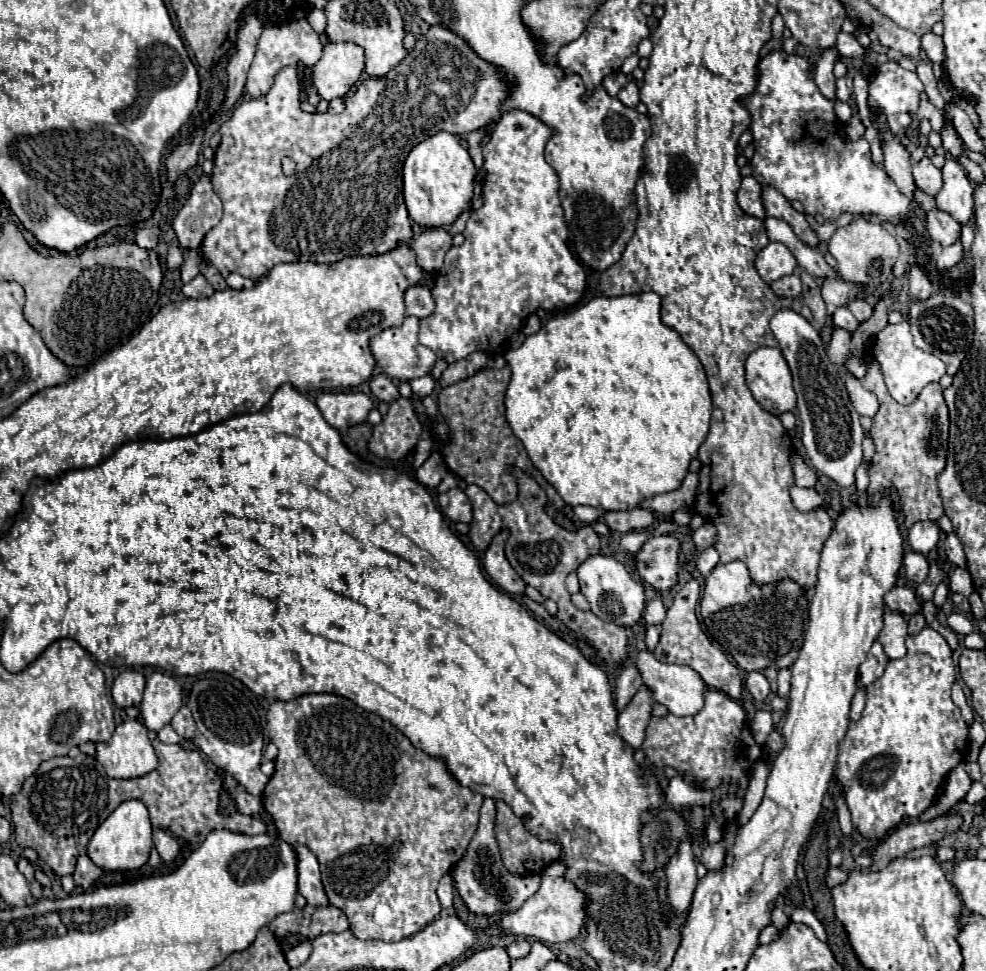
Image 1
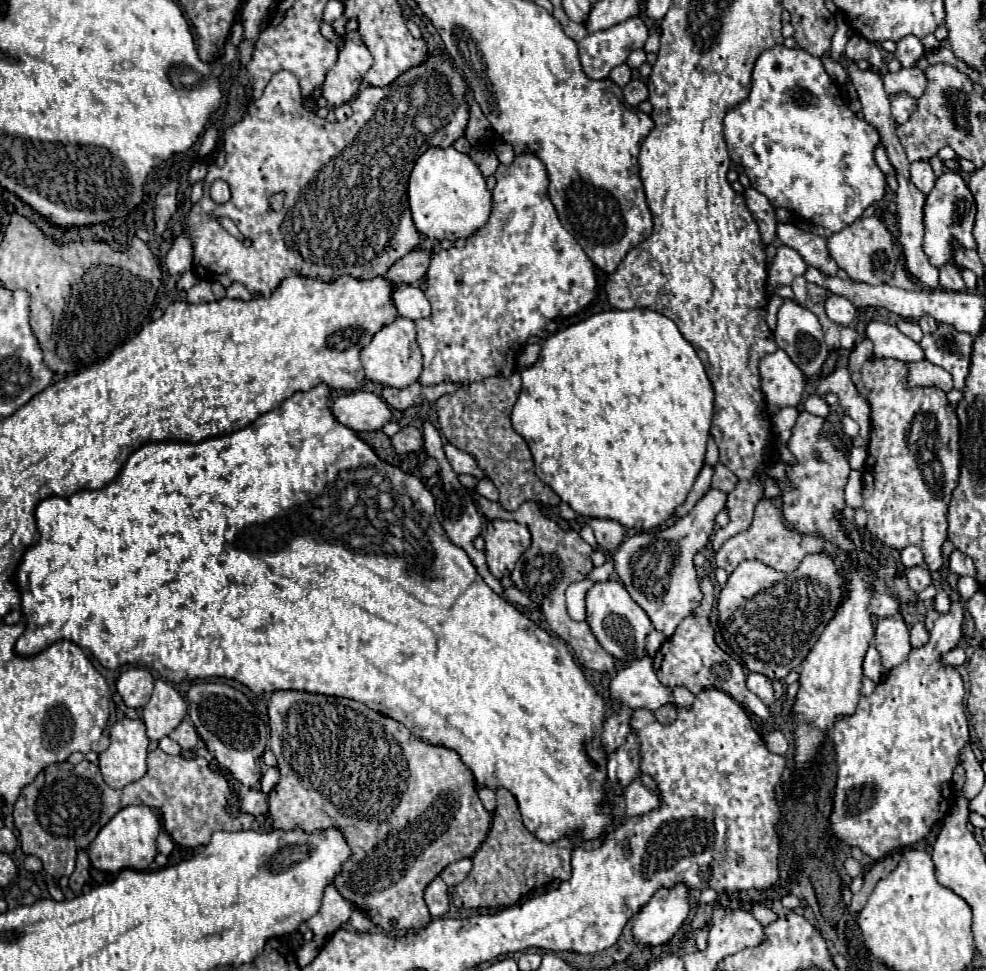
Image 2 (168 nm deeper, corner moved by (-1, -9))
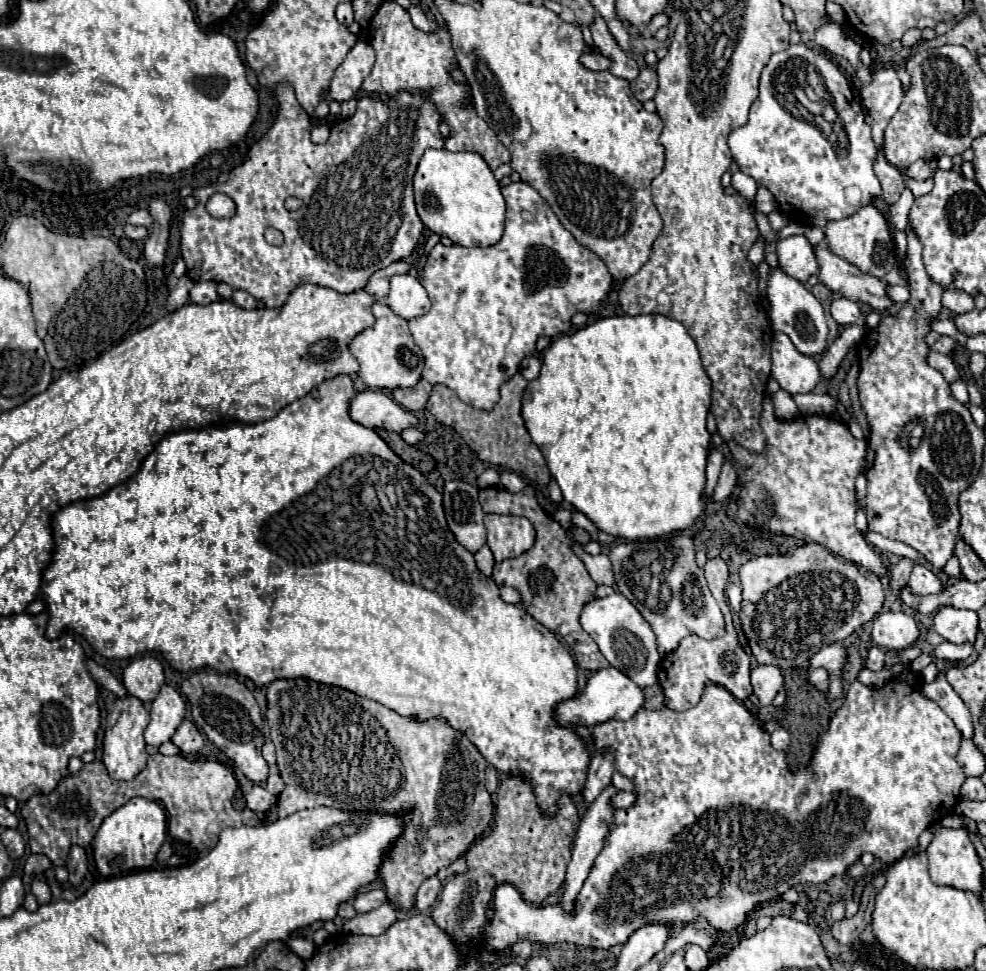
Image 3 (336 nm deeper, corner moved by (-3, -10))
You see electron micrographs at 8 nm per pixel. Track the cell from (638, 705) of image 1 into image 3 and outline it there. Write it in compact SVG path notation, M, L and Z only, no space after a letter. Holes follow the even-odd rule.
M609 784L591 804L589 808L585 810L583 818L581 818L581 824L579 824L579 830L577 830L577 838L575 838L575 844L573 844L573 858L567 866L567 878L565 878L565 892L563 892L563 906L567 912L573 912L573 900L577 896L577 892L581 890L581 884L585 882L587 874L589 874L589 868L593 866L593 860L599 856L601 848L603 848L603 842L605 842L605 836L609 834L609 828L613 824L613 814L615 814L615 808L613 808L613 796L619 794L619 790Z

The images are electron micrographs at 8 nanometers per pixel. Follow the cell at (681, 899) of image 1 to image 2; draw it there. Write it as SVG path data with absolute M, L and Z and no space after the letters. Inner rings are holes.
M679 883L673 889L659 889L651 901L633 919L633 941L655 947L671 941L689 915L687 887Z

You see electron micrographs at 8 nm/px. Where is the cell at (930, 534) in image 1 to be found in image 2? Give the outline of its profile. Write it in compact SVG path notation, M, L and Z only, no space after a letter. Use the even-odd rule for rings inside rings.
M909 545L901 551L901 563L909 569L909 567L915 567L915 565L923 565L923 553L919 547L915 545Z

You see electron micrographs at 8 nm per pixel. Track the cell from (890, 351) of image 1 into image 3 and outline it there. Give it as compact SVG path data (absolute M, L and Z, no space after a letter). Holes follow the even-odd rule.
M955 380L955 382L951 382L951 392L953 392L953 396L955 396L961 404L967 404L967 402L969 402L967 388L965 388L965 382L963 382L963 380Z

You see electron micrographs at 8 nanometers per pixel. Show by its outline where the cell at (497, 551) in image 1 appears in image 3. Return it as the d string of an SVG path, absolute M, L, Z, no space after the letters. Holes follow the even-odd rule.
M485 514L485 528L487 546L491 548L495 562L517 558L535 544L533 524L521 516Z

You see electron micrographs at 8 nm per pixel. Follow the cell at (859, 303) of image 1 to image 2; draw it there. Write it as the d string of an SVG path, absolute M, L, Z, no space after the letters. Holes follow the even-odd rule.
M873 321L873 323L869 323L865 335L875 345L875 353L873 353L875 359L893 357L893 359L913 361L913 363L925 361L923 359L923 349L919 347L919 343L911 341L909 337L905 337L895 325Z

